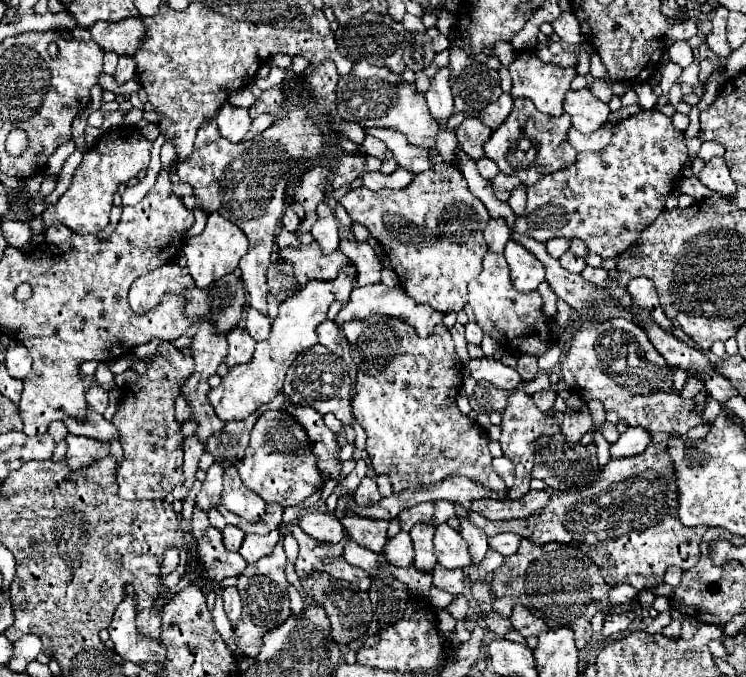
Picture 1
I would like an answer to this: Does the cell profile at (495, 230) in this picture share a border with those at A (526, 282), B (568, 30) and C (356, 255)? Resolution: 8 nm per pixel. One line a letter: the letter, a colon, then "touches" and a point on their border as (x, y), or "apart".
A: touches (505, 245)
B: apart
C: apart

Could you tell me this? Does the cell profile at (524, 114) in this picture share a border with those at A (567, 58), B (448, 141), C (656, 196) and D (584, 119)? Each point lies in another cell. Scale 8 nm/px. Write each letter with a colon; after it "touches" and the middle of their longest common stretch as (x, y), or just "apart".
A: apart
B: apart
C: touches (553, 171)
D: touches (569, 117)

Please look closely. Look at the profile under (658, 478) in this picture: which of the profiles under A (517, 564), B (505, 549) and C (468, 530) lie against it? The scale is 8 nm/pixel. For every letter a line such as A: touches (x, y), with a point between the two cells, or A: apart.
A: touches (576, 549)
B: touches (509, 532)
C: touches (477, 526)

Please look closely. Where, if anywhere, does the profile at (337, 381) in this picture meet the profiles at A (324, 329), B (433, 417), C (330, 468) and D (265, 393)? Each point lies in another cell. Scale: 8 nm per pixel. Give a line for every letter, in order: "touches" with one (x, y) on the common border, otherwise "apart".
A: touches (329, 350)
B: touches (350, 406)
C: touches (308, 406)
D: touches (293, 362)

